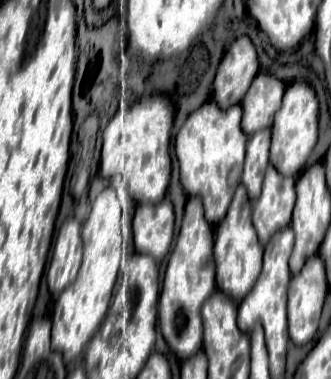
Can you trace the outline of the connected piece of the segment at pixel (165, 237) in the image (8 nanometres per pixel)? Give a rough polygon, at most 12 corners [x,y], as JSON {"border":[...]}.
{"border":[[170,201],[138,205],[138,253],[164,259],[174,237]]}

